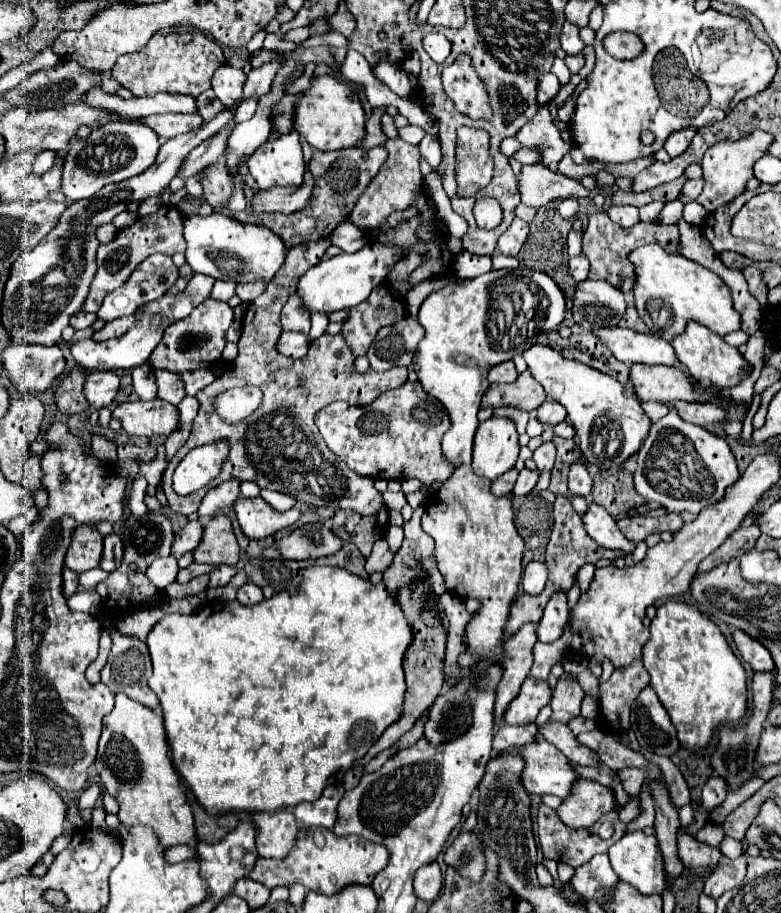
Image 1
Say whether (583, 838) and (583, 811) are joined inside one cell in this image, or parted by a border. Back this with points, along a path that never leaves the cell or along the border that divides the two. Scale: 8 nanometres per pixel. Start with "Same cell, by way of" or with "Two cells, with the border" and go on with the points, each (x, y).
Two cells, with the border (556, 810), (560, 820), (565, 825), (568, 825), (568, 828), (580, 829), (591, 827), (603, 815), (618, 809)

